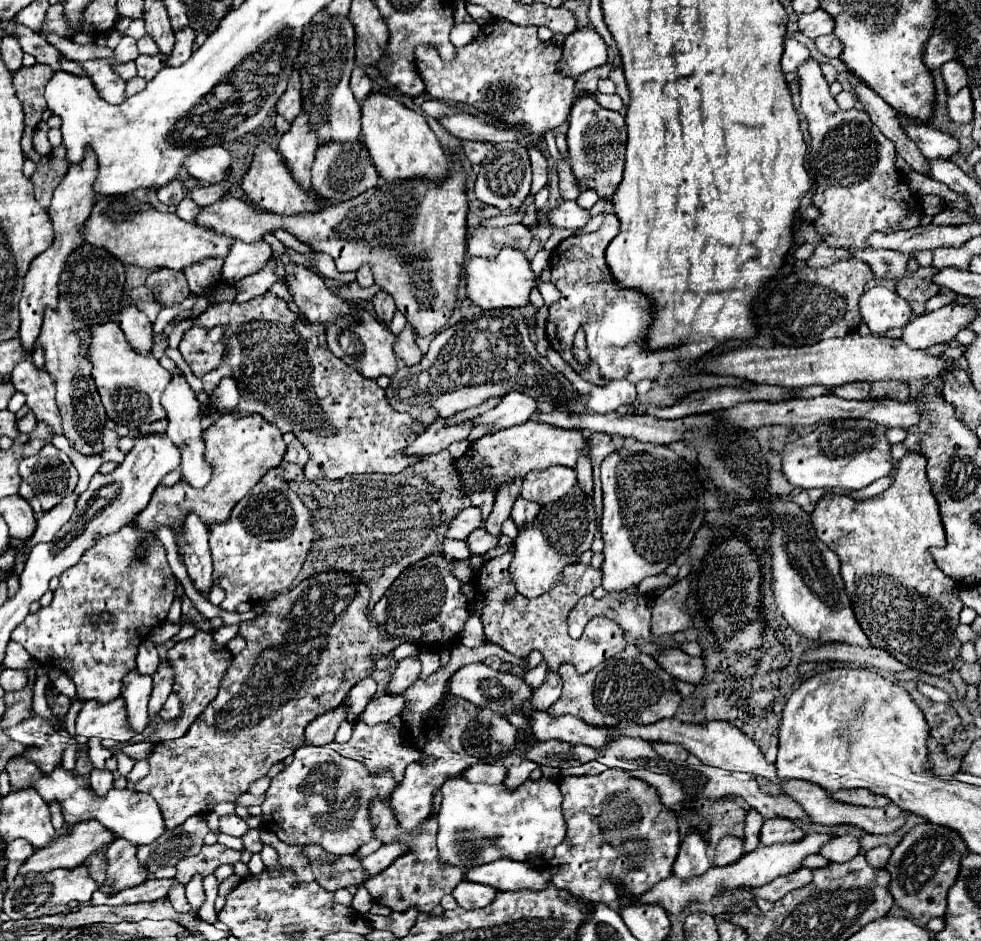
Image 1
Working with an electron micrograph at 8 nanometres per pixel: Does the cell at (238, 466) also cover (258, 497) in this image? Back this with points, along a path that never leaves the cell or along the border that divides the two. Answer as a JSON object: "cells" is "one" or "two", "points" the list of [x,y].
{"cells":"two","points":[[227,521],[231,517],[235,504],[242,500],[251,491],[251,488],[254,488],[263,479],[267,472],[270,472],[273,468],[280,467]]}

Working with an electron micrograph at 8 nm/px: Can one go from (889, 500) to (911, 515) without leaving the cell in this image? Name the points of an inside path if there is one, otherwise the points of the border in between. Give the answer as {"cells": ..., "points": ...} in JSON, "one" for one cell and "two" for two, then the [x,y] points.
{"cells":"one","points":[[900,510]]}

